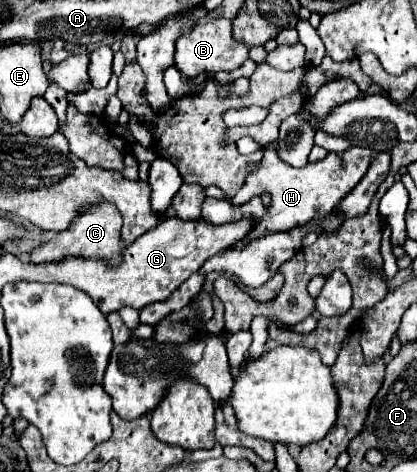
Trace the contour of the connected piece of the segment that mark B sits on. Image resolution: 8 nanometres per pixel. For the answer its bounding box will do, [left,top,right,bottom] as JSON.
[175,17,249,77]

